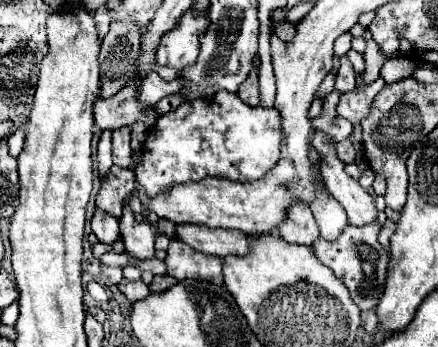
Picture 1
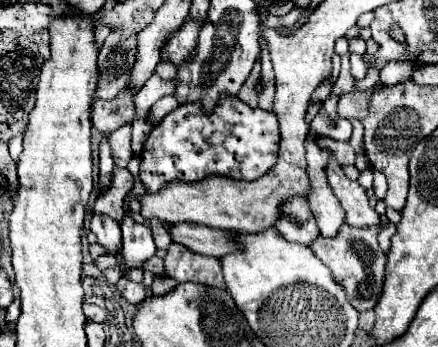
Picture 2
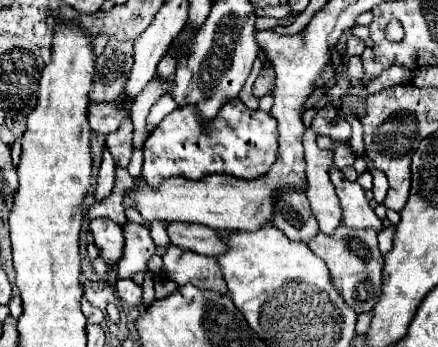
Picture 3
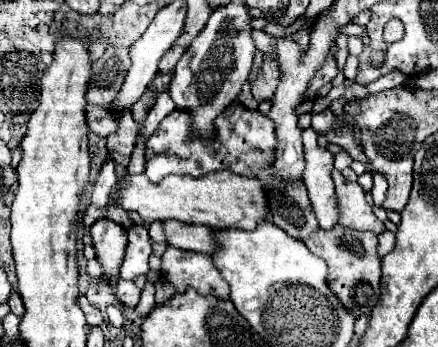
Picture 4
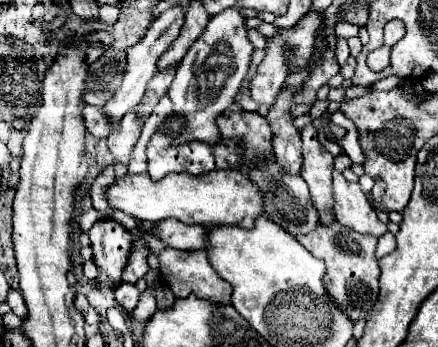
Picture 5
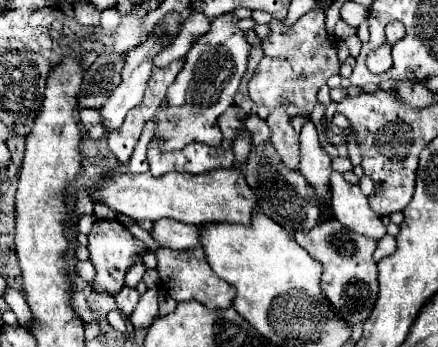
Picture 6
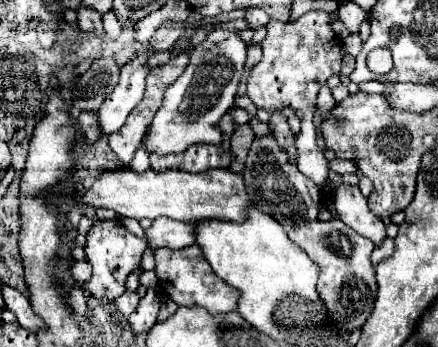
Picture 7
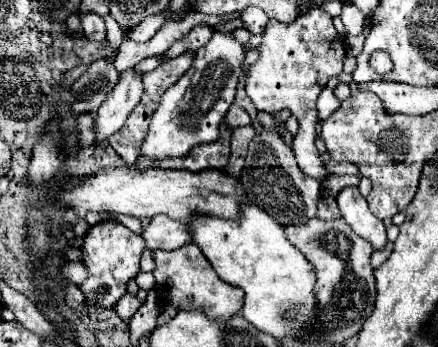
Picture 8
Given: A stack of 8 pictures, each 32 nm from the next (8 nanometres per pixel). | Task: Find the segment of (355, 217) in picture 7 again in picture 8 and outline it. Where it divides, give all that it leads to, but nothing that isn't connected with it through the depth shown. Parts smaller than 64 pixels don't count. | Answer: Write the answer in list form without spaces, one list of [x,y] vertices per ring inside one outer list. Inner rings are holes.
[[[344,188],[336,198],[342,218],[346,224],[364,240],[372,244],[374,250],[382,250],[386,246],[386,226],[378,220],[370,210],[366,200],[356,188]]]

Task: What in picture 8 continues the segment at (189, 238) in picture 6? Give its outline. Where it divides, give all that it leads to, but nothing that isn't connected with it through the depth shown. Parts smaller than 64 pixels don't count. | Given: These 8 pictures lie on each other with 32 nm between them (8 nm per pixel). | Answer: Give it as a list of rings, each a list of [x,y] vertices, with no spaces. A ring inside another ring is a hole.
[[[154,216],[148,226],[142,228],[140,234],[150,250],[176,250],[188,242],[192,242],[186,224],[172,220],[168,216]]]

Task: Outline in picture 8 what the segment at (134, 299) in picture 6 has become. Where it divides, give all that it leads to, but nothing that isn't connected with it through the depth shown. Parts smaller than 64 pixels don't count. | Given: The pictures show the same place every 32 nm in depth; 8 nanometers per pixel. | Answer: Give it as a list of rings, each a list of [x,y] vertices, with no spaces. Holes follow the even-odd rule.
[[[126,294],[126,296],[118,302],[118,306],[116,306],[116,314],[118,314],[124,322],[130,322],[130,318],[136,314],[136,310],[138,310],[138,308],[140,308],[138,298],[136,298],[136,296]]]

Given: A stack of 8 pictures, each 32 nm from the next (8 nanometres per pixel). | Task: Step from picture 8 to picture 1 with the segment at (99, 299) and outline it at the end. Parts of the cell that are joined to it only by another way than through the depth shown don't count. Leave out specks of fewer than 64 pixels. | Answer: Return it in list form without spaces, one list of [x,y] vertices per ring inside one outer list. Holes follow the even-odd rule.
[[[96,210],[92,216],[92,232],[96,234],[98,242],[102,244],[114,244],[120,238],[120,228],[118,228],[118,220],[102,210]]]

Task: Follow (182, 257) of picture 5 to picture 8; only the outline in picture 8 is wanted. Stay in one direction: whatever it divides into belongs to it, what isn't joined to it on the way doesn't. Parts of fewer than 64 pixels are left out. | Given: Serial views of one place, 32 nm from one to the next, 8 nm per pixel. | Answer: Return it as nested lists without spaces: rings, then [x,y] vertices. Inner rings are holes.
[[[186,244],[184,248],[172,252],[156,250],[152,256],[156,262],[154,290],[162,304],[170,304],[178,310],[204,310],[210,320],[226,320],[228,316],[236,316],[240,312],[244,292],[240,292],[240,288],[232,288],[232,284],[224,284],[224,280],[212,272],[212,266],[196,244]]]

